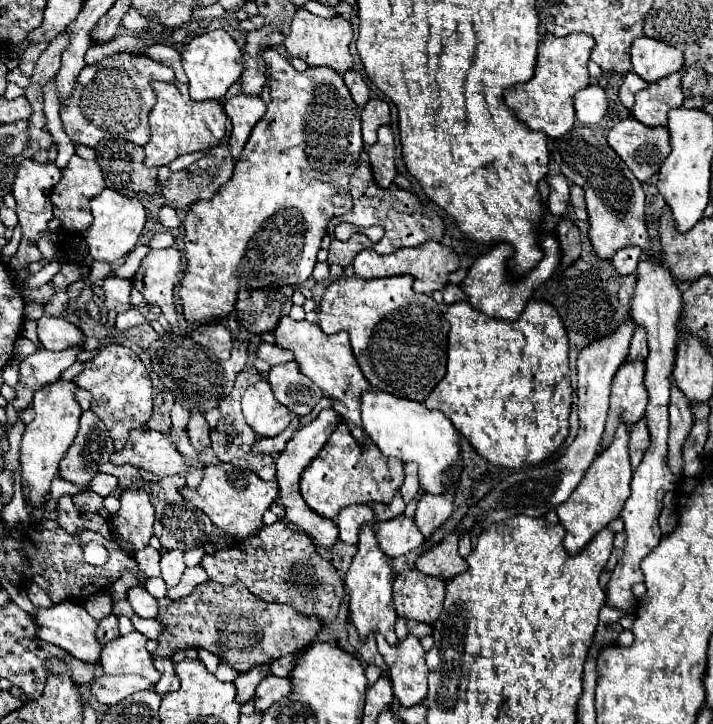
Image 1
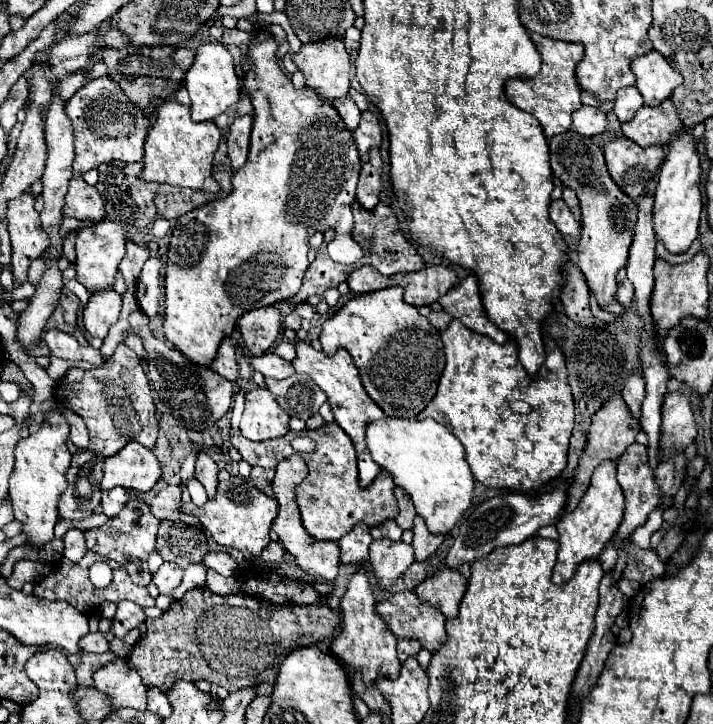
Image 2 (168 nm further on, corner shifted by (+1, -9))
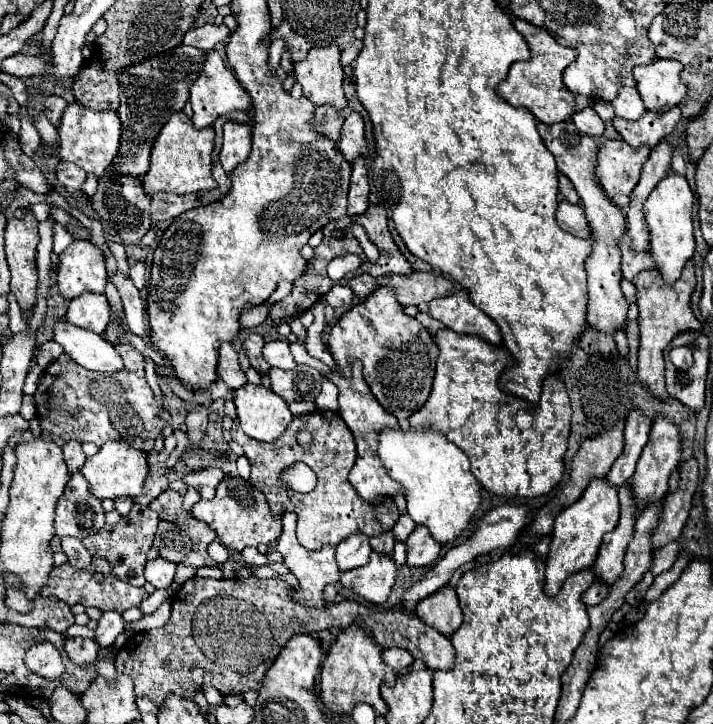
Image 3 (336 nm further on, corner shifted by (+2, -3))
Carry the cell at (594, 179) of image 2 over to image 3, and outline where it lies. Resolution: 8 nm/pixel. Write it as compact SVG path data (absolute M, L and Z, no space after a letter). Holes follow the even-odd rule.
M564 120L552 126L546 126L542 122L536 124L538 134L544 142L544 146L552 152L552 156L556 158L558 170L570 178L570 182L574 184L582 206L586 210L588 222L592 226L594 232L594 246L592 246L592 254L586 260L586 272L588 272L588 324L600 332L608 332L614 334L616 330L624 330L626 322L628 322L628 302L622 296L620 290L620 248L618 248L618 240L620 236L626 232L626 218L622 214L620 208L616 208L608 196L604 194L604 190L600 188L600 184L596 182L594 176L594 168L596 168L596 154L598 148L594 144L594 140L586 134L582 134L580 130L576 130L572 120Z

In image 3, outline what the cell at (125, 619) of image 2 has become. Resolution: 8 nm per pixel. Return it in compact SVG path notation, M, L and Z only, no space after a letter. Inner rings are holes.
M104 612L102 618L98 620L98 628L96 628L96 642L100 644L100 648L110 648L116 640L116 636L124 630L126 622L122 618L122 614L118 612Z

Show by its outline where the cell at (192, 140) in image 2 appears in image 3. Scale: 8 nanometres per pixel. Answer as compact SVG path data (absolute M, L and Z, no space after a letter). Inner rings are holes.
M172 114L168 124L160 130L154 148L152 148L152 162L148 174L142 178L144 190L152 196L156 192L168 194L190 194L200 190L216 188L216 180L212 178L212 148L214 148L214 130L204 128L196 130L192 120L184 114Z

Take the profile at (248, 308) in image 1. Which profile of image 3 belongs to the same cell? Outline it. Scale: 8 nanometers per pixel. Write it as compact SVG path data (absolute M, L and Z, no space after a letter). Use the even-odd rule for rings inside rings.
M248 336L244 340L244 352L248 354L248 360L250 360L250 366L260 374L260 376L268 376L268 370L270 366L262 360L262 346L264 346L264 340L262 336Z

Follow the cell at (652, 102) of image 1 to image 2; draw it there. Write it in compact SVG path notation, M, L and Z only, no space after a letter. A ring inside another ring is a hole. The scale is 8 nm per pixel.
M663 100L659 106L643 106L637 110L635 118L629 122L623 122L621 130L627 138L641 146L659 144L665 146L671 140L671 134L683 128L673 100Z

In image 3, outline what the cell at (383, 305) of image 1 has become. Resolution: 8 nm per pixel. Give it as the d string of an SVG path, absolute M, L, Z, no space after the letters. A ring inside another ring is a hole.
M382 286L370 298L364 298L332 326L328 348L346 377L351 376L352 360L360 360L364 364L364 380L372 394L380 406L394 414L400 422L422 408L430 396L438 346L416 318L402 312L394 290L388 286Z

